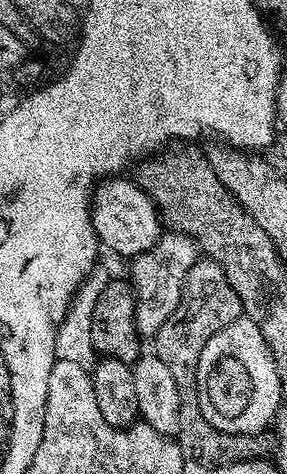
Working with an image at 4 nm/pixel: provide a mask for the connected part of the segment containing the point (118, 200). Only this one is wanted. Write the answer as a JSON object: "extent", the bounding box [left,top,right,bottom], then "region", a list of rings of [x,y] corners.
{"extent":[92,175,162,259],"region":[[[116,175],[97,184],[92,195],[92,226],[97,242],[103,248],[105,245],[110,252],[133,259],[150,251],[158,243],[162,222],[160,214],[156,212],[156,204],[141,191],[135,180],[128,178],[127,181],[126,178],[124,175]]]}

